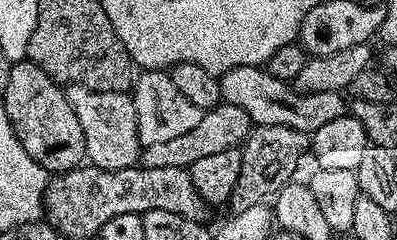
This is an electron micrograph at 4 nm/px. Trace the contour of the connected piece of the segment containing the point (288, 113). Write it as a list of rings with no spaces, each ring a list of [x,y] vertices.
[[[241,65],[237,69],[229,69],[218,76],[219,88],[221,89],[221,100],[229,105],[237,105],[245,109],[251,117],[252,124],[255,127],[264,127],[265,125],[285,125],[289,129],[297,129],[304,133],[313,133],[321,129],[321,125],[328,124],[329,121],[337,121],[337,117],[348,114],[348,100],[343,100],[344,96],[337,91],[329,93],[309,93],[300,91],[292,86],[291,83],[281,81],[273,77],[262,66],[250,67]]]

